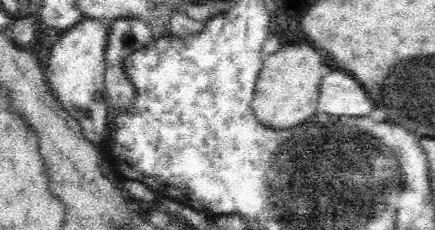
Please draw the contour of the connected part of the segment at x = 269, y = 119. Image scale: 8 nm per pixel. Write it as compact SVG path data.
M282 42L276 52L264 58L258 74L252 98L252 112L256 114L258 122L276 130L284 130L312 118L318 112L320 82L328 70L330 68L324 64L318 48L310 46L310 42Z

